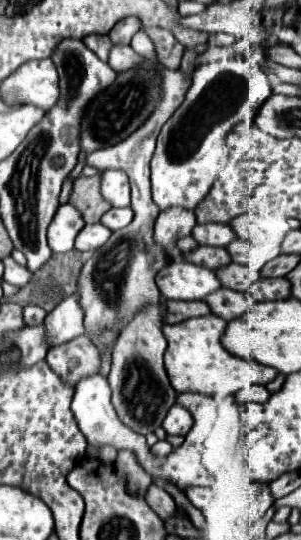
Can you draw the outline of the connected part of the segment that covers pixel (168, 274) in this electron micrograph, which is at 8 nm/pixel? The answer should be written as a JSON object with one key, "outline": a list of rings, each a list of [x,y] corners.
{"outline":[[[171,262],[157,272],[155,282],[167,300],[205,300],[207,294],[221,288],[213,270],[191,262]]]}

